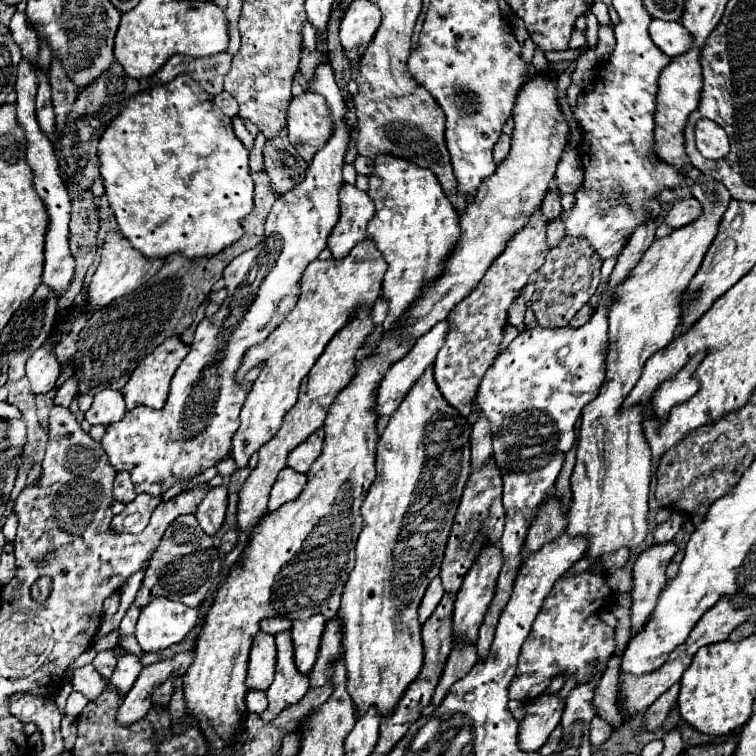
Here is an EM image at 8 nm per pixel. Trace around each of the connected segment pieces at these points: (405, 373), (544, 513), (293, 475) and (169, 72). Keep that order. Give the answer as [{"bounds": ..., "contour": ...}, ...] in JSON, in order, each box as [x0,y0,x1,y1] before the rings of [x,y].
[{"bounds":[376,321,448,415],"contour":[[[440,321],[436,323],[426,335],[422,335],[416,345],[410,349],[410,353],[396,361],[384,379],[378,385],[376,393],[376,415],[392,415],[410,387],[420,379],[420,375],[426,371],[426,367],[436,359],[440,347],[444,345],[448,331],[448,323]]]},{"bounds":[522,497,566,559],"contour":[[[552,497],[552,499],[548,499],[548,503],[544,503],[540,507],[540,511],[528,531],[522,559],[526,559],[530,553],[538,551],[544,543],[550,543],[564,531],[566,531],[566,515],[562,513],[562,503],[558,497]]]},{"bounds":[268,467,306,513],"contour":[[[284,467],[272,487],[272,493],[270,493],[270,501],[268,501],[268,513],[276,511],[278,507],[282,507],[286,501],[292,501],[296,499],[302,489],[306,485],[306,475],[304,473],[298,473],[290,467]]]},{"bounds":[150,51,232,95],"contour":[[[228,51],[210,55],[210,57],[186,57],[186,55],[174,55],[166,61],[166,65],[154,73],[150,79],[150,85],[164,85],[170,83],[178,75],[190,75],[194,81],[200,83],[200,87],[210,93],[218,95],[224,91],[224,77],[230,71],[232,55]]]}]

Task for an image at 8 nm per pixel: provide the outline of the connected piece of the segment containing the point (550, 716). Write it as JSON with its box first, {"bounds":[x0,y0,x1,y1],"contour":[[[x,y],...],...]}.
{"bounds":[518,695,564,753],"contour":[[[540,695],[532,699],[526,707],[526,717],[520,721],[518,727],[520,749],[526,753],[540,751],[554,727],[560,723],[562,711],[564,707],[558,695]]]}

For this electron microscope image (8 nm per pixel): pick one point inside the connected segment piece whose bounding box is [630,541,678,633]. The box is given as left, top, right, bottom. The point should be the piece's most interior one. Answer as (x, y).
(650, 568)

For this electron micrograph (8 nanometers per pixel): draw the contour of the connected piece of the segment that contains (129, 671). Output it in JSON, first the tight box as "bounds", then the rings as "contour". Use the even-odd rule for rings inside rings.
{"bounds":[110,651,142,695],"contour":[[[122,651],[120,659],[118,659],[118,665],[112,673],[110,685],[118,687],[120,695],[126,695],[126,691],[130,691],[130,687],[134,685],[134,679],[140,675],[140,671],[142,671],[140,657],[130,653],[130,651]]]}

